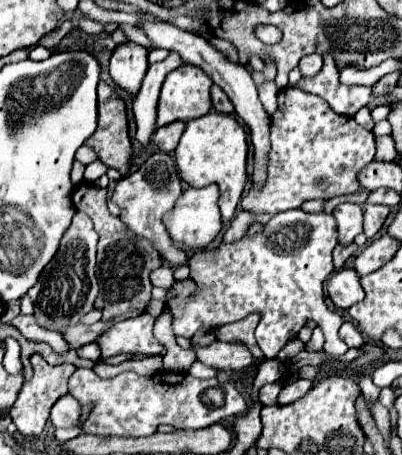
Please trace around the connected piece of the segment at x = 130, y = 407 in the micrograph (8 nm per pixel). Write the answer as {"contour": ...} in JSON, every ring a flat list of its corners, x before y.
{"contour":[[76,369,70,377,70,395,74,395,80,405,94,403,94,409,84,423,84,433,92,435,146,437,156,433,156,427,162,423,174,425,176,429,204,429,248,409,234,383,196,379,190,375,190,385,182,385,184,377,186,375,182,373,162,373,154,377,120,373,112,379,100,379,94,377,92,369]]}

